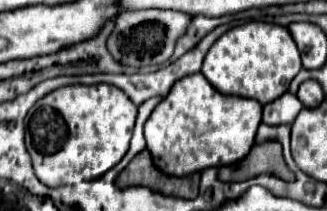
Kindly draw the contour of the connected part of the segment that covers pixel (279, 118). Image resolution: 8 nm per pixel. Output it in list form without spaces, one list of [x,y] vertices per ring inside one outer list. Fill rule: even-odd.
[[[285,92],[271,104],[263,106],[263,122],[269,126],[279,126],[279,124],[293,124],[297,114],[303,110],[303,104],[295,94]]]

